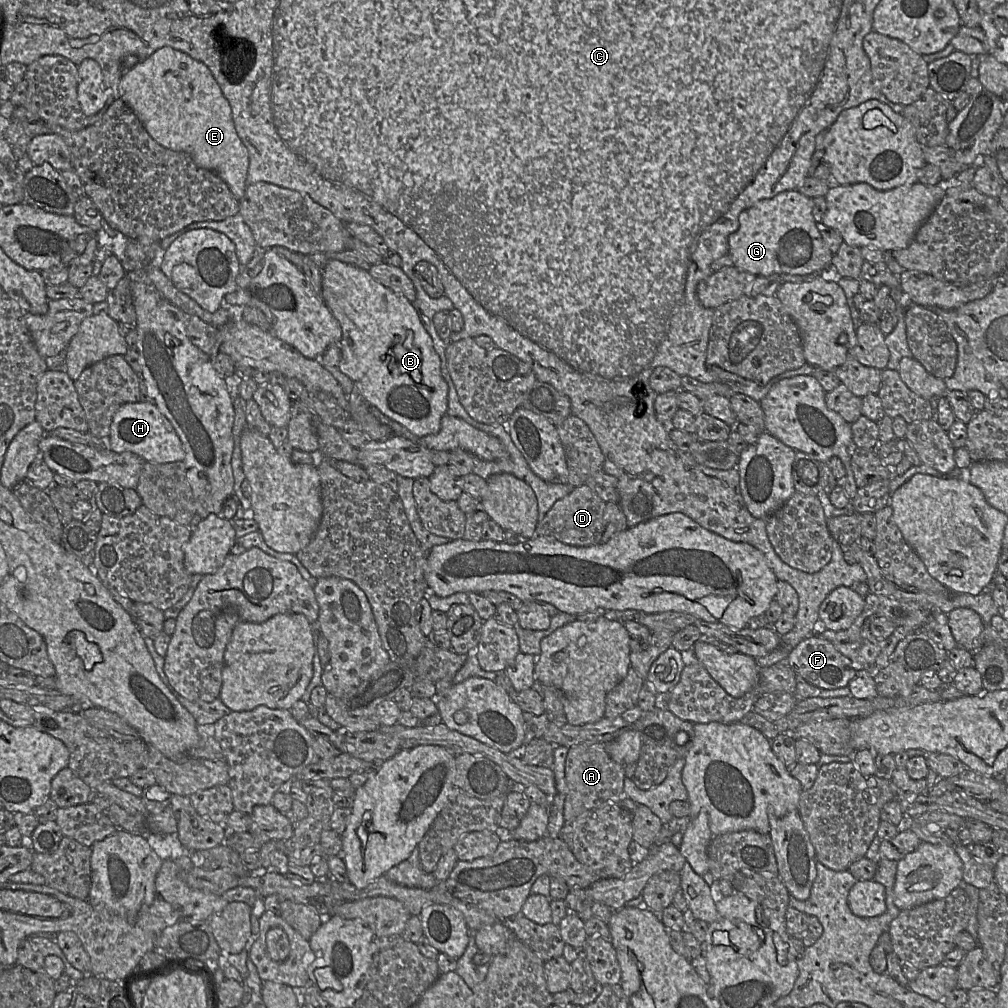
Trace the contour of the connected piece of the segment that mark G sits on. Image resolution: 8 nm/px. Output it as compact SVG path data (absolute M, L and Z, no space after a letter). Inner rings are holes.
M798 190L778 193L742 211L738 229L728 237L728 255L735 267L755 276L813 276L828 272L833 257L812 215L812 199Z

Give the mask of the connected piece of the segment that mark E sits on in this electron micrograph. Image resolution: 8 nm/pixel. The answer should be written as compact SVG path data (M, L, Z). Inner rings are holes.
M169 46L161 47L132 69L124 71L119 93L157 143L167 149L189 154L199 167L223 179L239 201L243 198L248 186L249 153L237 134L230 103L205 64Z

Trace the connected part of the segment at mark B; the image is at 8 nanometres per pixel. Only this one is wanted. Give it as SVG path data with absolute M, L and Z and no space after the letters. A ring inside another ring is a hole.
M335 259L322 268L321 297L341 327L339 369L352 380L366 402L419 438L438 433L441 419L447 414L448 385L441 374L441 361L432 338L413 304L376 281L368 271Z

